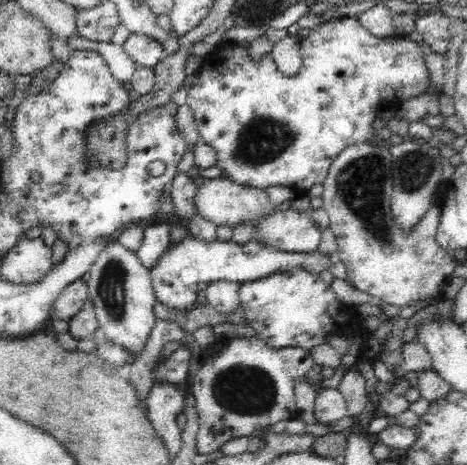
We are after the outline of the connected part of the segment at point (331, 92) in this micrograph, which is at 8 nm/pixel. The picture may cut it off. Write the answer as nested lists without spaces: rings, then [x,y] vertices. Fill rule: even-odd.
[[[356,16],[350,17],[350,19],[344,19],[339,18],[337,20],[331,20],[329,22],[326,22],[325,24],[322,24],[318,28],[314,29],[308,37],[301,38],[301,56],[303,59],[303,64],[301,65],[301,68],[298,70],[298,73],[296,75],[291,75],[290,77],[282,75],[280,71],[278,71],[276,62],[274,59],[272,59],[271,53],[268,53],[264,59],[260,59],[260,61],[254,61],[251,57],[249,57],[249,45],[250,43],[245,44],[234,44],[234,43],[227,43],[227,44],[220,44],[218,47],[214,49],[213,52],[209,53],[203,58],[203,62],[201,63],[201,66],[196,71],[195,80],[194,82],[189,85],[189,91],[187,94],[187,103],[188,107],[192,110],[192,115],[194,116],[194,119],[196,120],[196,123],[198,124],[198,131],[200,134],[200,139],[207,143],[208,145],[211,145],[212,148],[214,148],[214,151],[216,152],[216,165],[218,167],[221,167],[223,174],[220,176],[220,178],[228,178],[232,181],[235,181],[236,183],[251,187],[251,188],[258,188],[258,189],[265,189],[266,187],[272,187],[272,185],[283,185],[284,187],[290,187],[295,190],[295,192],[304,193],[307,192],[312,185],[316,185],[316,183],[323,183],[323,181],[326,179],[326,176],[328,175],[328,170],[330,167],[330,164],[332,161],[335,160],[335,157],[339,155],[340,152],[344,151],[348,146],[351,146],[352,144],[374,144],[374,146],[379,146],[374,142],[374,137],[376,137],[376,129],[372,128],[372,122],[376,119],[375,117],[375,111],[380,107],[380,105],[387,103],[390,106],[394,106],[397,102],[404,101],[405,99],[408,99],[410,97],[418,97],[418,95],[422,95],[422,93],[426,93],[426,90],[431,86],[430,83],[430,70],[428,70],[428,64],[426,64],[426,60],[424,59],[424,52],[422,51],[422,46],[418,45],[418,43],[414,43],[414,41],[410,41],[409,38],[406,36],[401,35],[395,35],[395,36],[387,36],[378,38],[372,33],[368,32],[367,29],[364,29],[362,25],[360,25],[360,22],[356,19]]]

